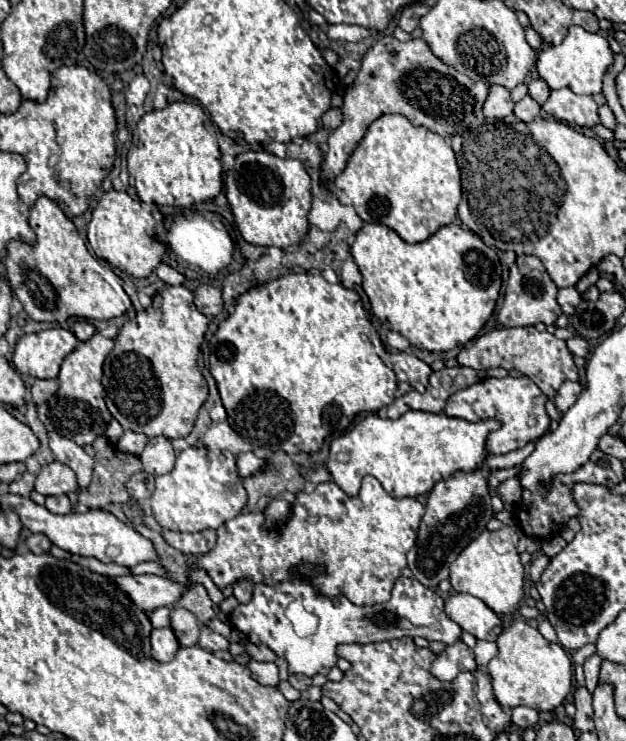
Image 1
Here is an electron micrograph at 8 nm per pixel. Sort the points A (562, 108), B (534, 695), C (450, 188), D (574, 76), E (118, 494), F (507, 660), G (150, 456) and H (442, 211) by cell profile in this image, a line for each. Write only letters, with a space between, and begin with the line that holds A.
A
B F
C H
D
E
G

